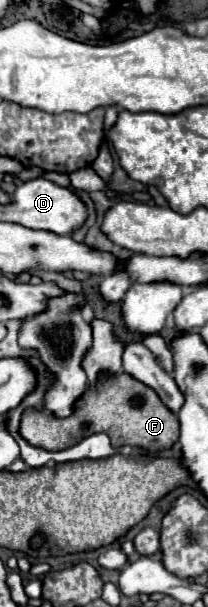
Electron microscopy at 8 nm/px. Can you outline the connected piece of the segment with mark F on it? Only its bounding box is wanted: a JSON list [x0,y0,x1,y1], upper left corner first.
[21,374,179,450]

